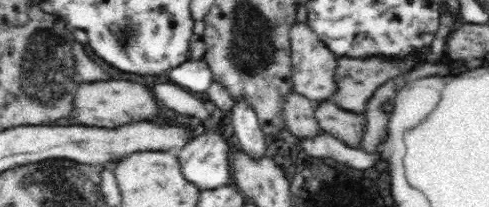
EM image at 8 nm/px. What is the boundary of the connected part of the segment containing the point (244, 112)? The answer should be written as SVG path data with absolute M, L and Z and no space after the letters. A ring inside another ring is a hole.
M237 100L234 101L230 114L241 148L247 151L247 155L255 159L264 158L267 155L265 153L265 149L267 149L266 136L259 126L259 120L255 116L253 108L245 100Z

